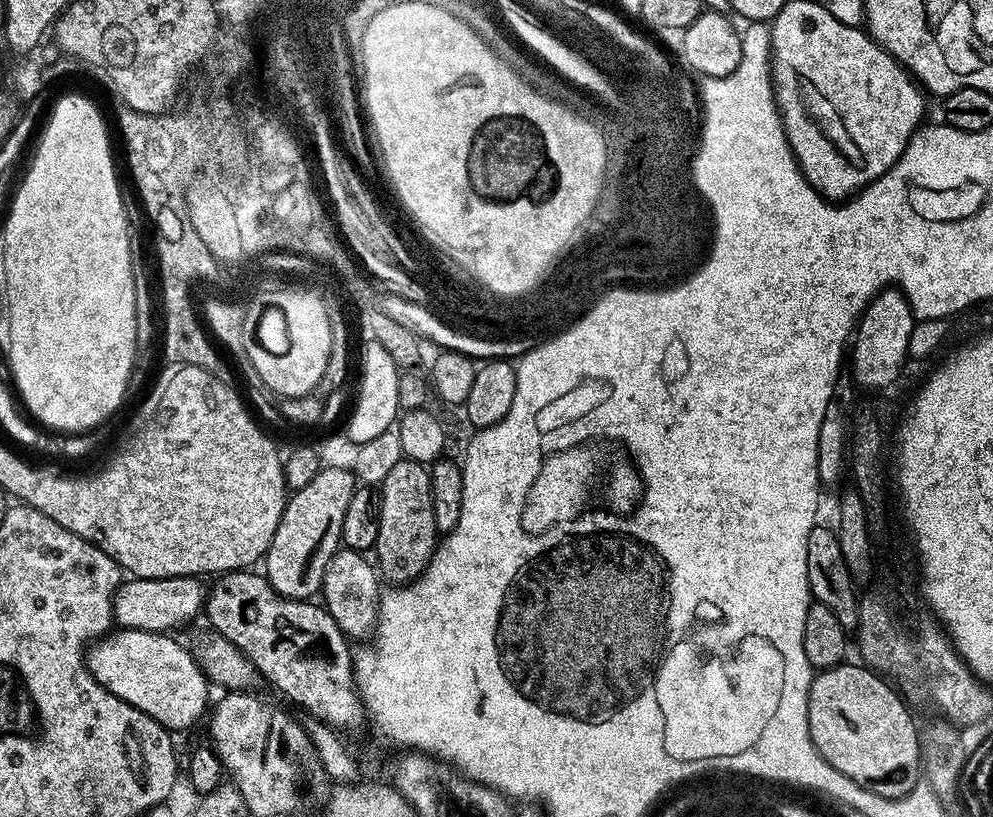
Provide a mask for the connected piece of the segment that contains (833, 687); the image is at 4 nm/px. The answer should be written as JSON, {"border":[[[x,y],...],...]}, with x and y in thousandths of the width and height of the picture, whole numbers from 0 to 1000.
{"border":[[[851,810],[843,818],[831,818],[819,826],[814,851],[816,903],[824,923],[828,923],[828,928],[832,928],[840,942],[848,942],[852,952],[864,957],[880,972],[903,979],[918,971],[928,950],[924,886],[918,882],[914,873],[915,863],[891,829],[869,812],[861,812]]]}

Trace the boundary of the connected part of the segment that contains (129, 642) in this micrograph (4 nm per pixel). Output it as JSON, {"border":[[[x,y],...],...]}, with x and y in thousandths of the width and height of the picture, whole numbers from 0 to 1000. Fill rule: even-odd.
{"border":[[[143,770],[114,772],[112,776],[100,782],[90,792],[87,799],[87,812],[91,825],[111,849],[123,854],[131,864],[143,869],[151,879],[155,879],[164,891],[180,898],[184,891],[197,886],[201,875],[210,865],[209,842],[211,834],[199,812],[198,804],[193,803],[175,781],[176,777],[165,774],[145,774]]]}

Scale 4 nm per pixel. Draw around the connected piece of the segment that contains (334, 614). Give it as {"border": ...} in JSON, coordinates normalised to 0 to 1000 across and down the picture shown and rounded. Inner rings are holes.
{"border":[[[342,671],[329,690],[322,723],[326,743],[333,755],[340,761],[346,776],[353,782],[368,781],[378,770],[382,754],[383,726],[385,723],[383,705],[378,692],[364,677],[354,672]],[[356,780],[356,781],[355,781]]]}

